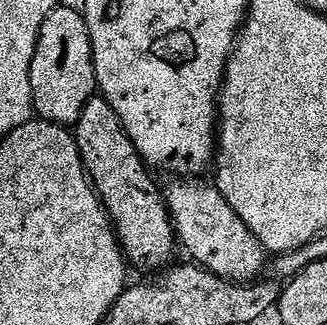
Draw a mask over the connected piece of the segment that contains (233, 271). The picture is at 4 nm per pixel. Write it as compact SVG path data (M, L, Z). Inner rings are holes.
M174 179L170 186L165 186L166 207L170 210L170 220L174 223L174 232L179 246L186 248L186 253L193 264L223 277L226 281L250 283L259 276L262 268L267 268L266 248L248 231L244 219L228 207L216 187L210 189L201 185L198 179Z

